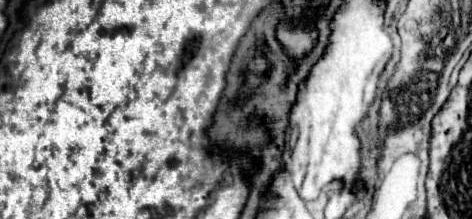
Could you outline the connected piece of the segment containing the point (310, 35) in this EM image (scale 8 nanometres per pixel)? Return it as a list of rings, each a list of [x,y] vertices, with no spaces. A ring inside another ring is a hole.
[[[286,24],[278,28],[278,40],[282,42],[282,46],[294,54],[294,56],[302,56],[306,54],[314,40],[316,40],[316,30],[290,30]]]

